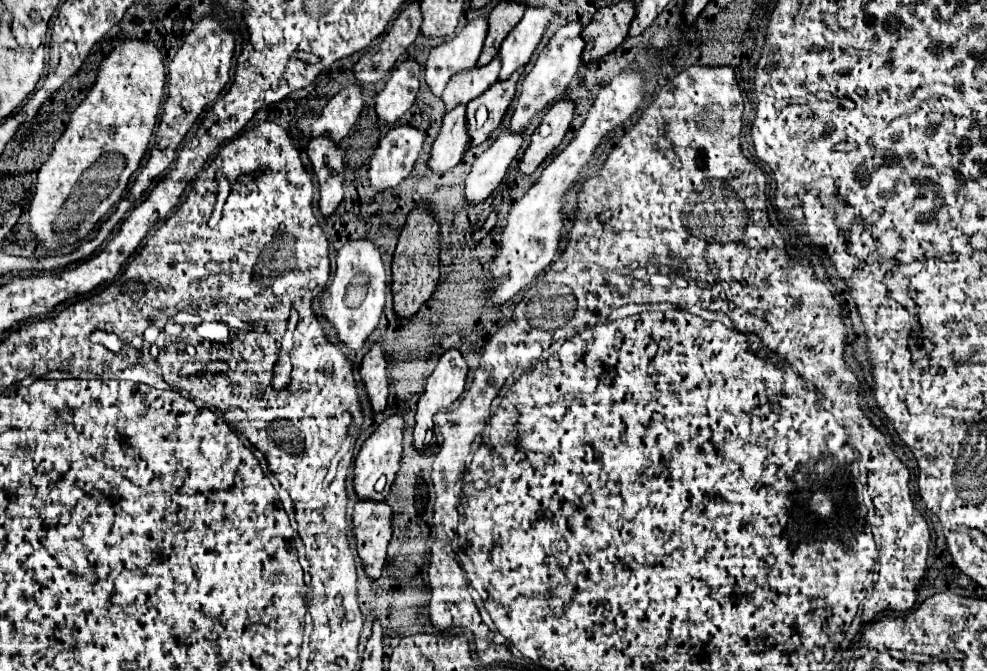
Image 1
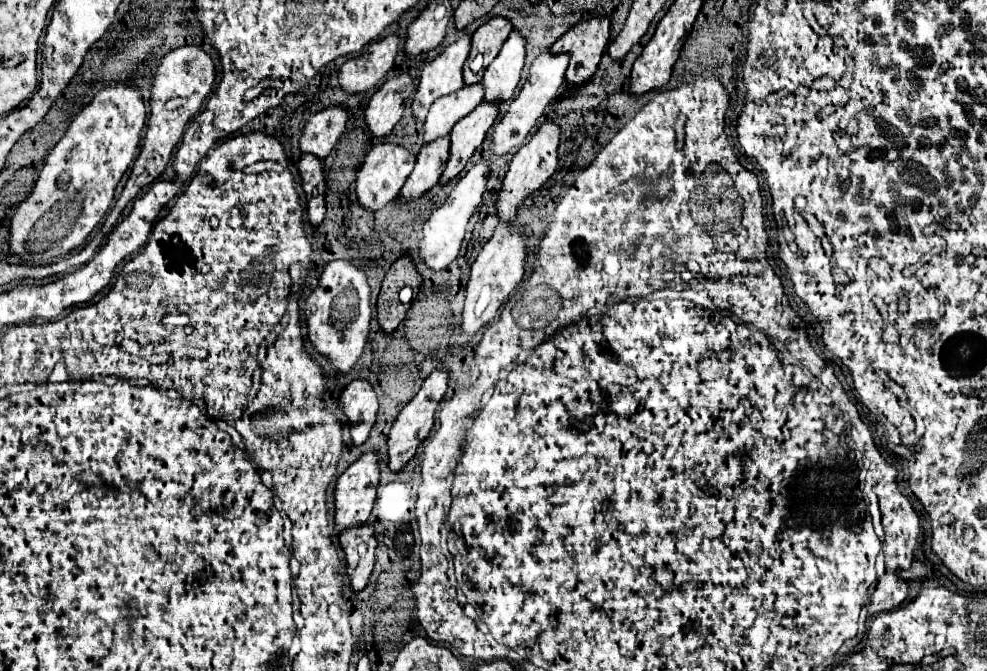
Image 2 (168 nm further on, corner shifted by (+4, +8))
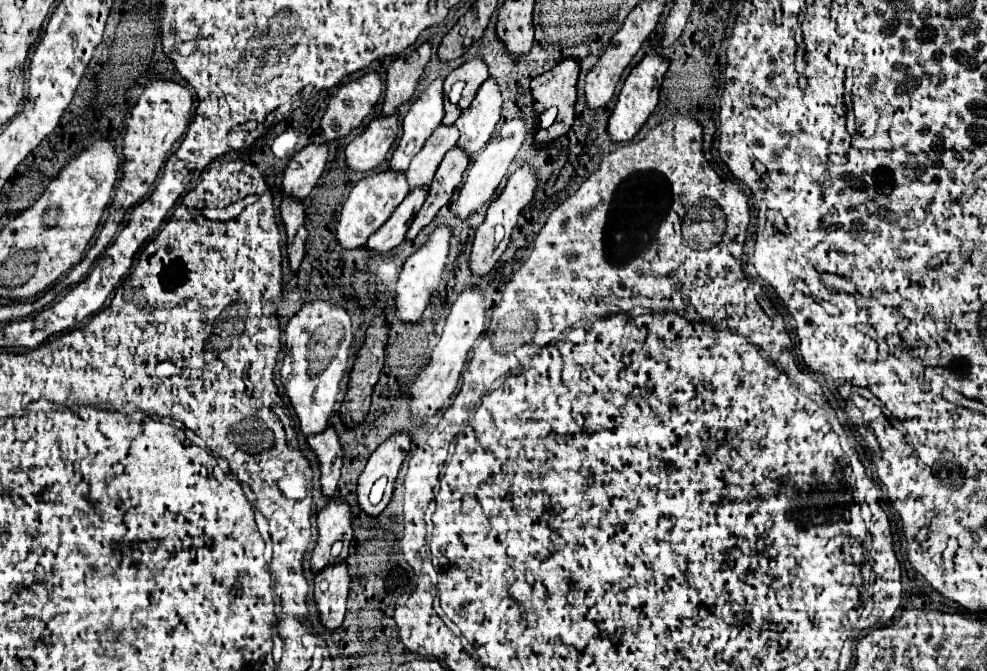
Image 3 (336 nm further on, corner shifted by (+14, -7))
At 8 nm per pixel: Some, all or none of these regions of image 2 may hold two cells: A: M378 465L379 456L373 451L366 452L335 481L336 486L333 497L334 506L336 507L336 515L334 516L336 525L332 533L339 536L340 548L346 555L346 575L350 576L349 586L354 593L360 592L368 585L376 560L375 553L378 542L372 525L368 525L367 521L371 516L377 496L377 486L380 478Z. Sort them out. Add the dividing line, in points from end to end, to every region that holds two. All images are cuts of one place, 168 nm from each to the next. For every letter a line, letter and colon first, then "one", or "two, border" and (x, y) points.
A: two, border (366, 523), (345, 528), (339, 535)

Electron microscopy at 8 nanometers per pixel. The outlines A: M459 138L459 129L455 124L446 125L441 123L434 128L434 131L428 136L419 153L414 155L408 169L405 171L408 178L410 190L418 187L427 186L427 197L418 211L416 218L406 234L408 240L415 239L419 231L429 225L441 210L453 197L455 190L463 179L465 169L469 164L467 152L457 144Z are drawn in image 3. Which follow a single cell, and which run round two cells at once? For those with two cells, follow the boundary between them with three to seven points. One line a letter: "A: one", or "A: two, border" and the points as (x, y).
A: two, border (456, 144), (441, 158), (429, 186)

